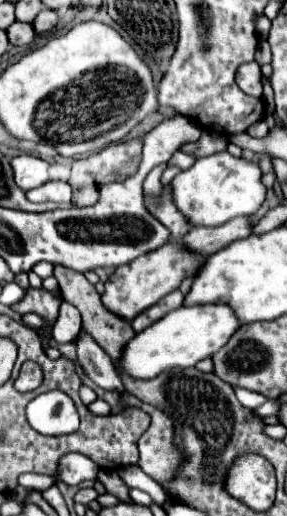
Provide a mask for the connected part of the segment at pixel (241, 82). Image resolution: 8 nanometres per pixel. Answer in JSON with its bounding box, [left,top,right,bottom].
[236,62,262,98]

